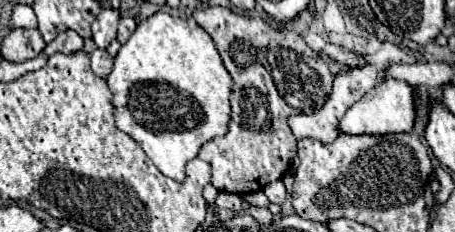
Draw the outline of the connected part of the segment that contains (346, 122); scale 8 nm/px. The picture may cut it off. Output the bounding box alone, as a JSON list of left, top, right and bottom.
[339,78,415,134]

